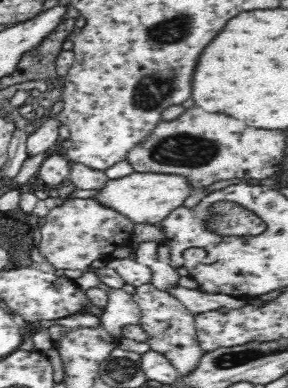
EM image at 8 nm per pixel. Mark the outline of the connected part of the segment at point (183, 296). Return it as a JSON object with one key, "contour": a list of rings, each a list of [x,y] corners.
{"contour":[[[174,284],[166,292],[176,297],[186,309],[194,315],[204,312],[216,311],[219,308],[234,309],[248,304],[247,298],[233,297],[227,294],[202,293],[197,289],[188,289]]]}

